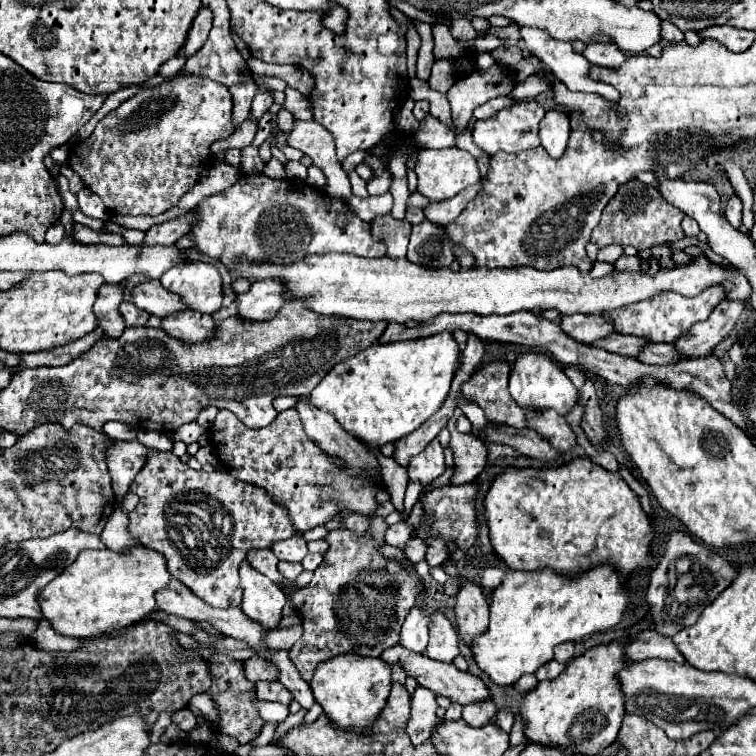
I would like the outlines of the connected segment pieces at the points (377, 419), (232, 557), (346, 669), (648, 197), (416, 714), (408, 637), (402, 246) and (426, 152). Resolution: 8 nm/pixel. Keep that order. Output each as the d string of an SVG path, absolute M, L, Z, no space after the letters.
M434 335L424 339L400 341L400 343L374 343L366 351L360 351L354 359L346 363L338 363L328 377L310 393L310 401L314 407L328 411L336 417L344 431L354 435L364 445L380 449L386 443L394 443L414 429L418 429L432 413L440 409L444 403L450 383L458 365L458 343L452 335Z
M150 451L146 465L136 475L130 491L140 497L140 503L129 513L128 530L144 547L164 555L168 571L184 583L194 595L212 607L238 607L242 601L242 587L238 569L250 549L270 549L274 541L292 537L294 525L282 507L278 507L258 487L242 483L230 473L194 471L182 463L174 453Z
M338 655L330 661L318 665L310 687L314 699L322 705L324 715L342 731L356 735L368 735L370 727L378 719L378 713L386 707L386 699L392 689L390 665L382 663L378 657L358 657L358 655Z
M630 179L608 201L600 223L592 231L592 243L596 243L598 247L614 243L622 247L632 245L638 251L642 251L666 241L680 241L684 237L684 231L680 227L682 219L684 219L682 211L678 211L678 207L670 207L670 203L666 203L662 195L658 195L656 187L644 185L638 179Z
M420 687L412 693L412 711L406 723L406 733L414 743L414 747L430 739L430 731L434 729L434 725L438 725L436 711L438 711L438 705L432 691L426 691Z
M412 607L410 615L406 617L402 629L400 629L400 641L402 647L414 651L414 653L424 653L428 635L426 635L426 615L420 611L420 607Z
M392 215L372 221L372 235L386 243L388 257L404 257L410 241L412 225L408 221L396 221Z
M452 147L452 149L422 149L418 153L418 163L416 163L414 171L418 175L418 193L428 197L432 203L452 199L462 189L466 189L466 187L478 183L478 179L482 179L480 171L476 167L476 159L468 151L462 151L458 147Z

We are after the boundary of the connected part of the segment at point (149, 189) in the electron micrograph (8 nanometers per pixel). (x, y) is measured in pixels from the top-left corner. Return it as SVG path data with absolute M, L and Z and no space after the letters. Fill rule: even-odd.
M178 73L178 77L156 87L142 87L134 97L106 115L98 123L98 131L90 137L90 147L80 149L70 159L70 167L104 201L112 215L162 215L176 207L180 197L196 185L210 161L212 143L226 139L232 131L232 95L228 87L206 77Z

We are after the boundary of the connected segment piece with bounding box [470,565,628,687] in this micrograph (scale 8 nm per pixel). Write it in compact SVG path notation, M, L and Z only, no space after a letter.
M610 565L594 567L586 573L582 573L578 579L566 579L562 575L554 575L554 571L536 571L536 573L526 573L526 571L512 571L508 569L504 573L502 583L494 589L490 597L490 623L488 629L474 637L470 643L472 657L476 665L488 673L488 677L500 685L514 685L524 673L536 673L544 663L552 661L552 649L564 641L582 641L584 637L612 629L620 623L622 613L628 605L628 595L624 591L624 581L622 577L614 571Z

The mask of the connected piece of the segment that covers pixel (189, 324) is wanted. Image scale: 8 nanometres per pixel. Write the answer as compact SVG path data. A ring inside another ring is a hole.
M186 309L164 317L160 329L184 343L200 343L214 335L214 321L210 315L198 315L198 311Z

